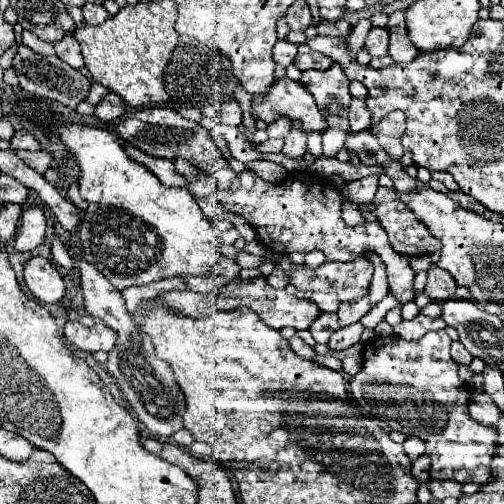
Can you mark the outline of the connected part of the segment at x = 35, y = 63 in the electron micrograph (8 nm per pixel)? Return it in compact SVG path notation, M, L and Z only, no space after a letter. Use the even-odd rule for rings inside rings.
M20 45L16 55L14 55L14 61L12 61L12 69L16 71L18 79L20 79L20 87L38 95L38 97L46 97L46 99L54 99L54 101L60 101L64 105L68 105L70 109L76 109L76 105L86 99L88 95L88 89L90 89L90 81L80 75L76 69L72 69L70 65L66 65L62 59L58 59L56 55L38 55L34 53L32 49Z

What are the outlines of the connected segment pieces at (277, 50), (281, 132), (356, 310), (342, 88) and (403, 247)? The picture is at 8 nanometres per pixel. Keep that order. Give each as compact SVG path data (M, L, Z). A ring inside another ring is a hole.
M278 41L278 43L274 45L274 53L272 53L274 61L276 61L278 65L282 65L282 67L288 67L290 63L294 63L296 47L298 47L296 43L290 43L290 41Z
M280 117L268 125L266 133L268 133L268 137L286 137L290 131L290 125L292 125L292 121L288 117Z
M364 295L362 299L358 301L348 301L348 303L340 303L340 309L338 309L338 317L340 317L340 325L346 327L350 323L356 323L360 321L368 311L372 309L370 305L370 299L368 295Z
M332 63L328 71L304 71L300 81L304 83L304 87L314 95L314 101L320 109L320 113L324 115L326 119L326 131L322 133L322 147L324 147L324 155L326 157L334 157L342 147L344 147L344 141L346 141L346 133L348 133L348 107L350 107L350 93L348 93L348 85L350 85L350 79L346 77L344 69L340 63Z
M378 187L374 201L378 203L374 215L386 229L394 251L408 257L420 257L434 253L442 247L442 243L430 235L426 223L422 223L408 209L408 205L398 199L394 189Z

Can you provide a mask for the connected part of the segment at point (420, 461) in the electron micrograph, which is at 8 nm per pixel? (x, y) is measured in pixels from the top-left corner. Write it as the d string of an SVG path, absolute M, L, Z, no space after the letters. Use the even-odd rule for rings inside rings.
M420 455L412 463L412 475L418 479L418 483L428 481L428 469L430 469L430 457L428 455Z

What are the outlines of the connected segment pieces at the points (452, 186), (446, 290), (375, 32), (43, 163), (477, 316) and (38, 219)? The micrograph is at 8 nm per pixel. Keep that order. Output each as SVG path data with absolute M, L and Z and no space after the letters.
M446 171L431 172L431 177L442 182L450 191L459 191L459 186L453 179L452 175Z
M436 265L428 269L428 283L424 293L428 293L434 301L446 301L454 297L454 291L456 291L456 281L448 271L438 269Z
M372 27L368 39L366 39L366 47L370 51L372 57L384 57L388 53L388 45L390 45L390 31L388 27Z
M40 149L40 151L20 151L18 155L24 159L26 165L30 165L32 169L38 169L40 173L44 173L46 167L50 167L52 159L54 159L54 155L50 151L46 151L46 149Z
M450 299L442 305L442 319L446 321L446 325L450 325L458 331L464 329L466 323L482 321L484 317L486 317L486 311L482 311L474 301Z
M28 207L26 219L20 221L20 229L14 237L14 249L16 251L36 249L44 241L44 231L46 231L46 219L44 219L42 209Z

